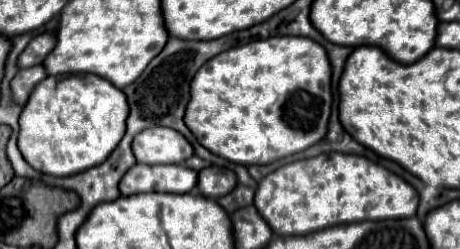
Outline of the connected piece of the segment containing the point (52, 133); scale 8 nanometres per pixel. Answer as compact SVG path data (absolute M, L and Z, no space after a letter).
M98 75L46 77L20 113L18 149L38 173L68 177L106 161L126 131L126 95Z

